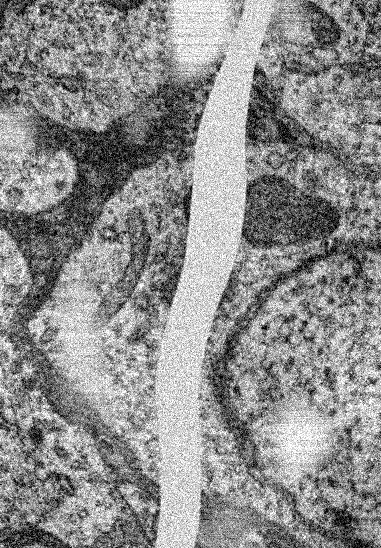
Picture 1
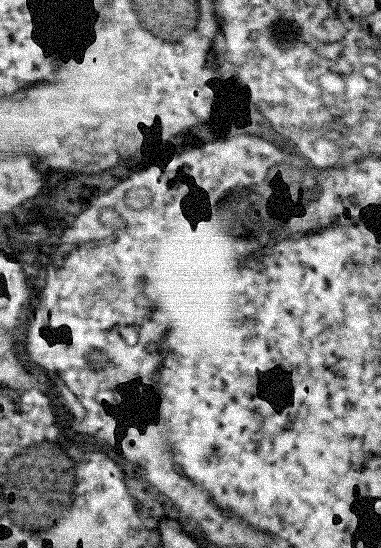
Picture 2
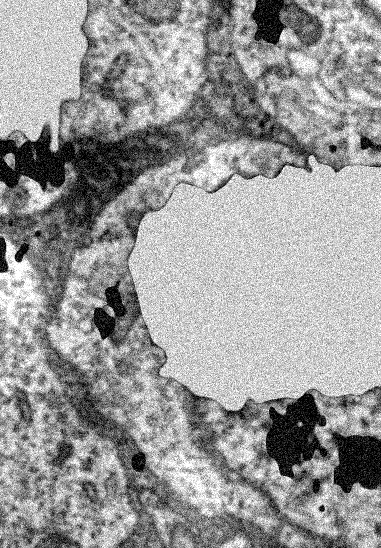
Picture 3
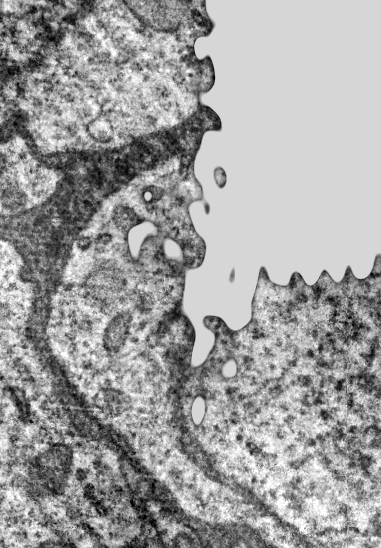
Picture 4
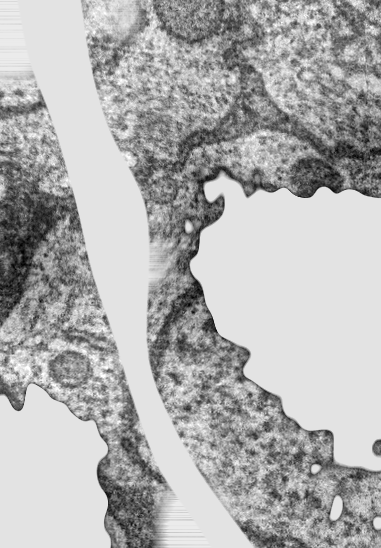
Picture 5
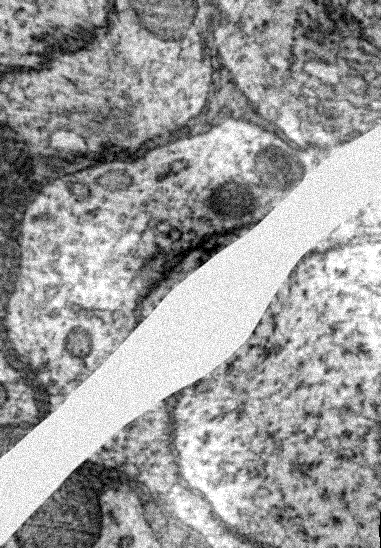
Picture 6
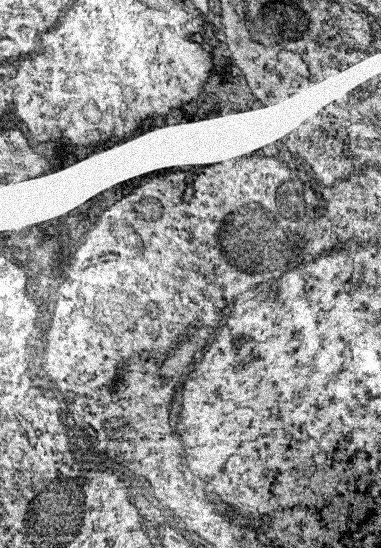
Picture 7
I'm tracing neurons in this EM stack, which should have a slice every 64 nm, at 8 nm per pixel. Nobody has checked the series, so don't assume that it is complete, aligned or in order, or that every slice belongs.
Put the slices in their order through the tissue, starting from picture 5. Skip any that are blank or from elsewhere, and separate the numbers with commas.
5, 6, 2, 7, 4, 3, 1

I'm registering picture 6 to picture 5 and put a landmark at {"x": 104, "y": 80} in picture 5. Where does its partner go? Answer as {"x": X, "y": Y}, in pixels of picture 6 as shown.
{"x": 66, "y": 71}

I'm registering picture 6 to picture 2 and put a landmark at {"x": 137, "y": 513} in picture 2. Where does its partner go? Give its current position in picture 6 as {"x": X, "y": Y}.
{"x": 155, "y": 536}

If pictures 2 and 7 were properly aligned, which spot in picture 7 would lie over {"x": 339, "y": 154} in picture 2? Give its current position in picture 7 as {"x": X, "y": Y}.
{"x": 343, "y": 166}

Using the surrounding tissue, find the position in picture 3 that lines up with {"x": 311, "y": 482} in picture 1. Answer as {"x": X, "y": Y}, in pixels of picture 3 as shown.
{"x": 306, "y": 481}

